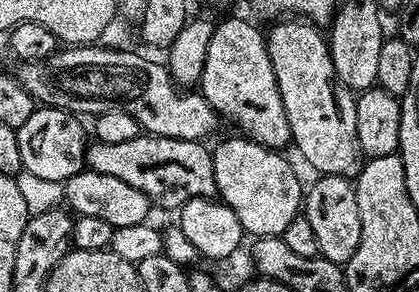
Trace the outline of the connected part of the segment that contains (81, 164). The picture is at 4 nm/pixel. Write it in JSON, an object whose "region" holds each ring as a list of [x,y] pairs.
{"region":[[[46,104],[40,108],[34,108],[31,117],[17,130],[17,135],[19,136],[19,153],[23,159],[22,170],[39,176],[40,179],[64,184],[71,176],[86,169],[87,126],[86,123],[84,126],[69,110],[60,110],[57,106]]]}

